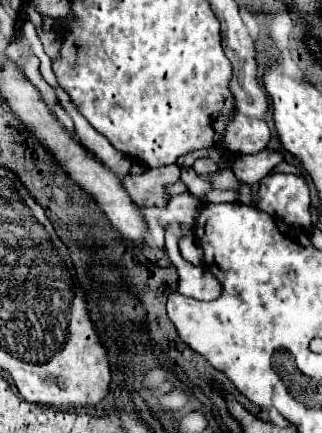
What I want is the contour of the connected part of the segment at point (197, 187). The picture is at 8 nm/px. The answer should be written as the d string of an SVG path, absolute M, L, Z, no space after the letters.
M182 169L182 177L180 177L186 185L188 185L188 191L190 191L190 195L194 195L194 197L198 197L198 199L202 199L212 187L204 181L204 177L200 177L200 175L196 175L194 173L194 169Z

